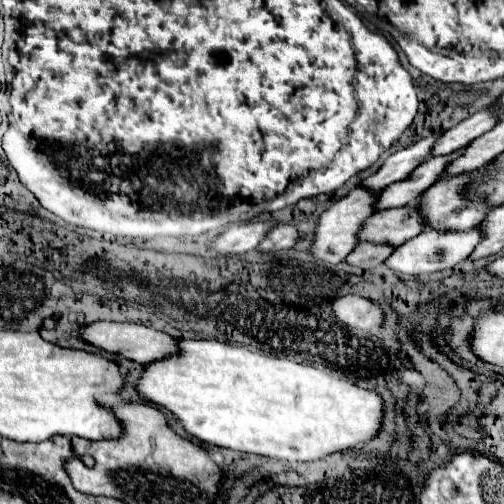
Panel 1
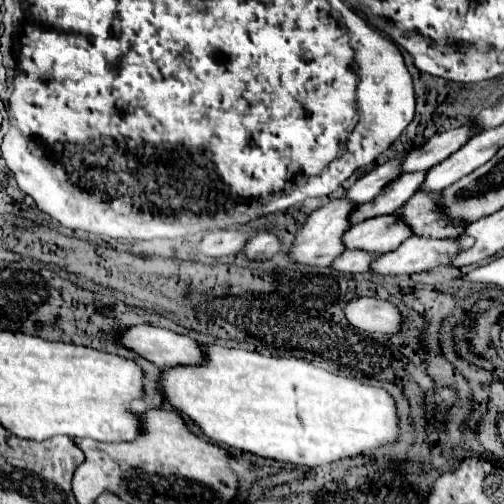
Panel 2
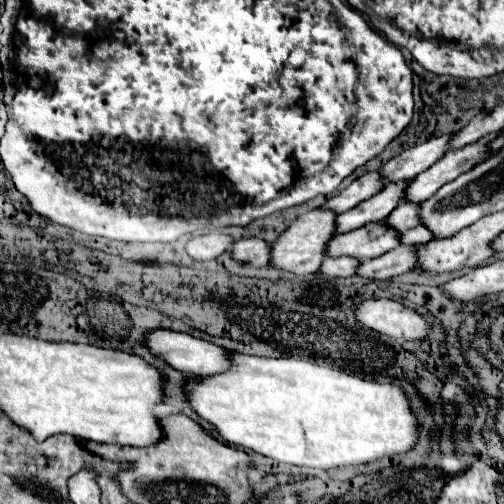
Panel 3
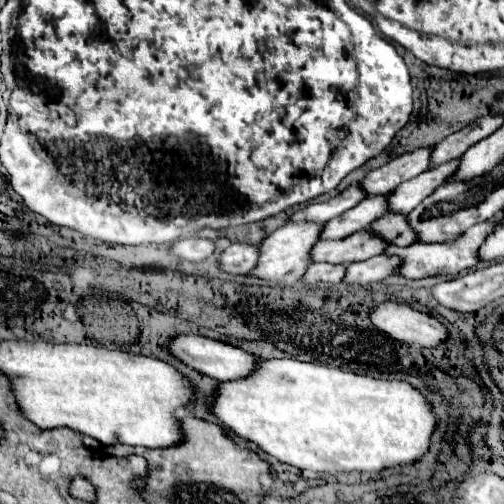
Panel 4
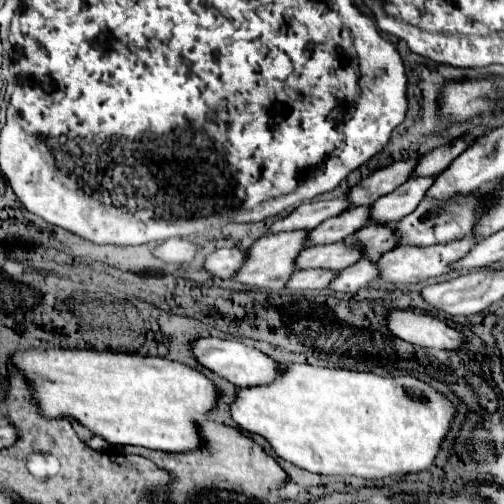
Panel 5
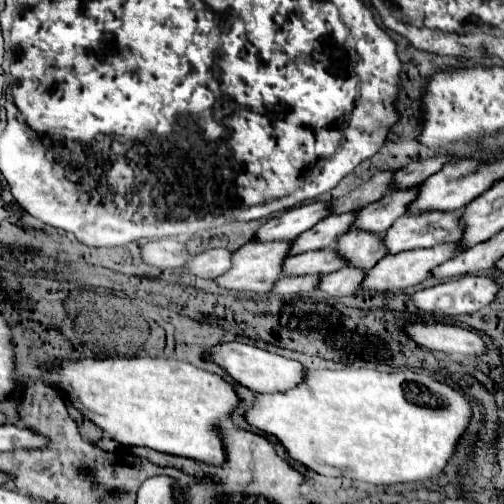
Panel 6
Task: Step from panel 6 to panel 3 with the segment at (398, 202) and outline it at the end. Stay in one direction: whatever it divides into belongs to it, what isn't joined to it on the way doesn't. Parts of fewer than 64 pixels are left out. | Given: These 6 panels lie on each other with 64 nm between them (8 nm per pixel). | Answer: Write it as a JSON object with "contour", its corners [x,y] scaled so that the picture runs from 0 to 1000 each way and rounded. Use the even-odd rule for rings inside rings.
{"contour":[[[992,262],[968,266],[956,278],[944,278],[944,286],[933,286],[925,294],[913,294],[901,302],[893,298],[889,310],[873,313],[861,329],[853,329],[845,341],[837,341],[817,357],[817,365],[806,377],[806,397],[841,401],[849,397],[849,389],[861,389],[877,373],[877,365],[905,357],[905,349],[960,321],[968,313],[960,310],[960,294],[968,294],[968,278],[980,278],[984,270],[992,270]]]}

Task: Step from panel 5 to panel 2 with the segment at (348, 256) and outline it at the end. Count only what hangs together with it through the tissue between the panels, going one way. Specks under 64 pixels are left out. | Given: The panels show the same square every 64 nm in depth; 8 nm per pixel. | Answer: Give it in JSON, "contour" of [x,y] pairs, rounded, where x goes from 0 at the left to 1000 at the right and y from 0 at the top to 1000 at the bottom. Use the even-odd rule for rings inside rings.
{"contour":[[[766,425],[766,429],[742,429],[730,437],[718,437],[714,444],[702,444],[687,468],[683,480],[694,496],[718,492],[726,500],[766,504],[786,496],[806,472],[813,472],[821,460],[802,440],[798,425]]]}

